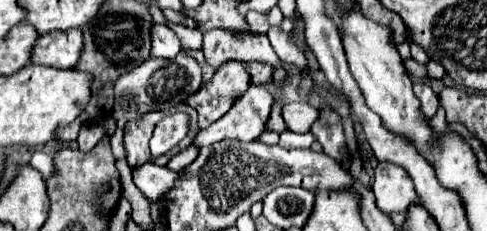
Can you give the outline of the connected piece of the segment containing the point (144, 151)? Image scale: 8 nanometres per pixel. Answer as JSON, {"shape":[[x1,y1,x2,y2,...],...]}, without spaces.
{"shape":[[149,112,147,116,141,116,139,120,133,120,125,126,125,152,127,152,127,162,131,168,141,166,145,163,154,163,165,166,166,156,153,158,149,152,149,138,155,126,155,114,159,112]]}

